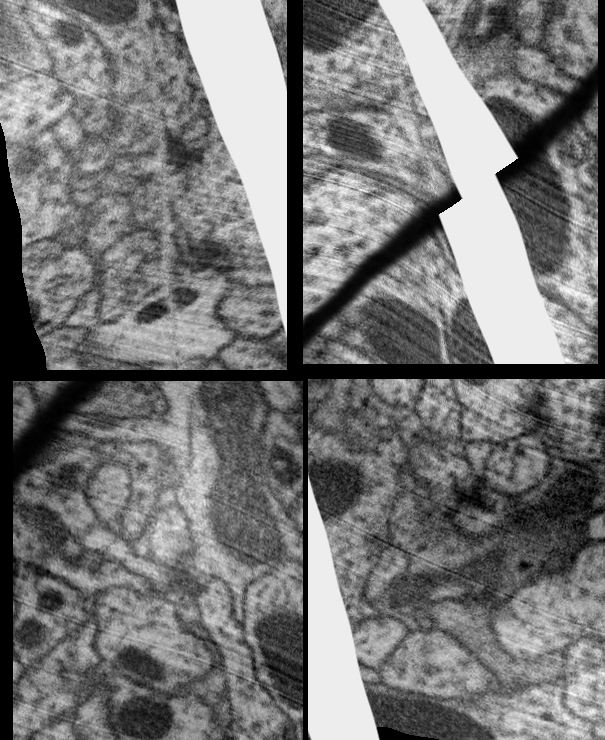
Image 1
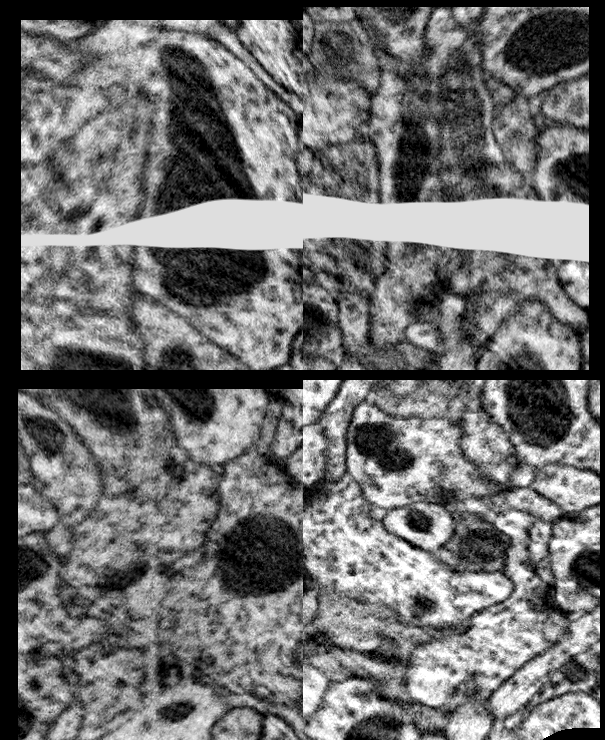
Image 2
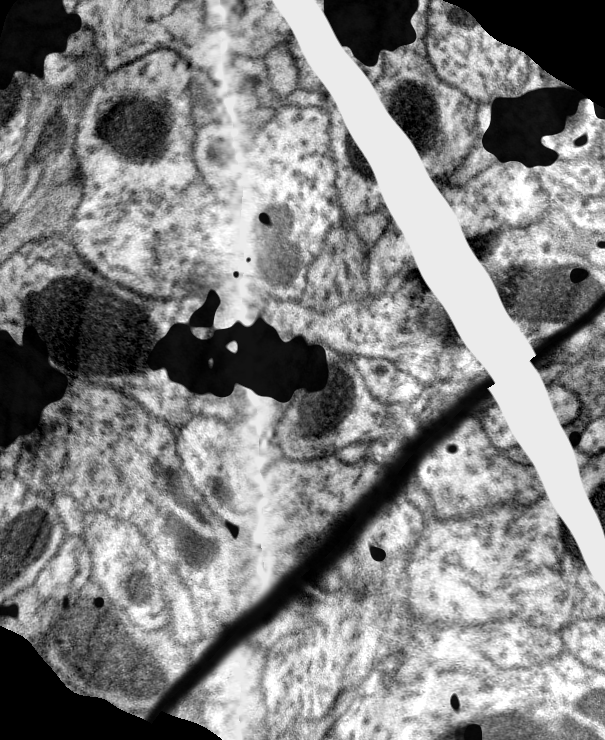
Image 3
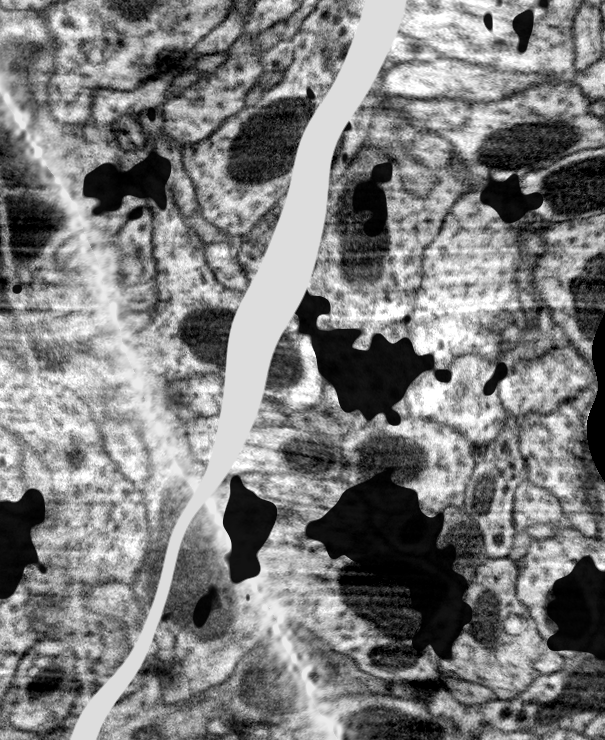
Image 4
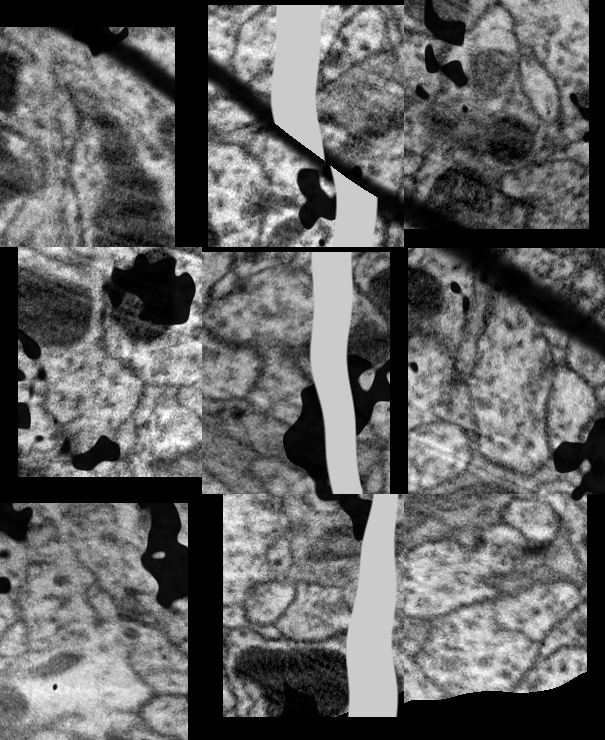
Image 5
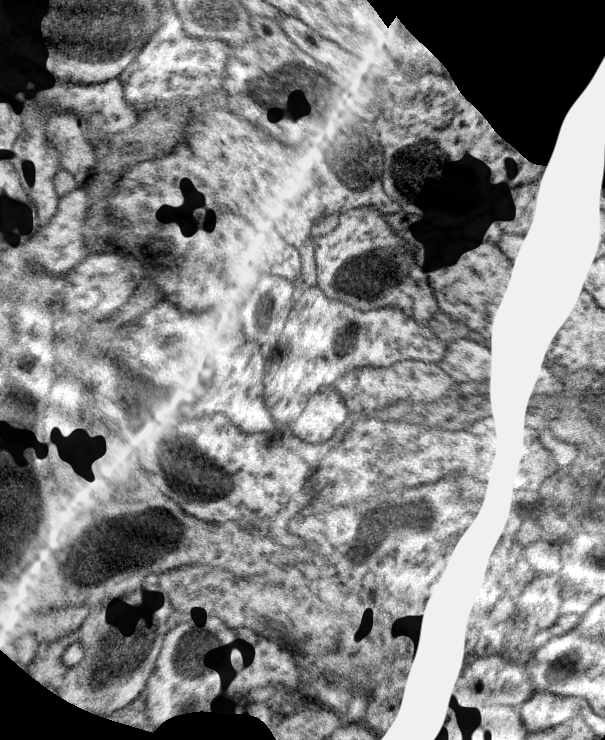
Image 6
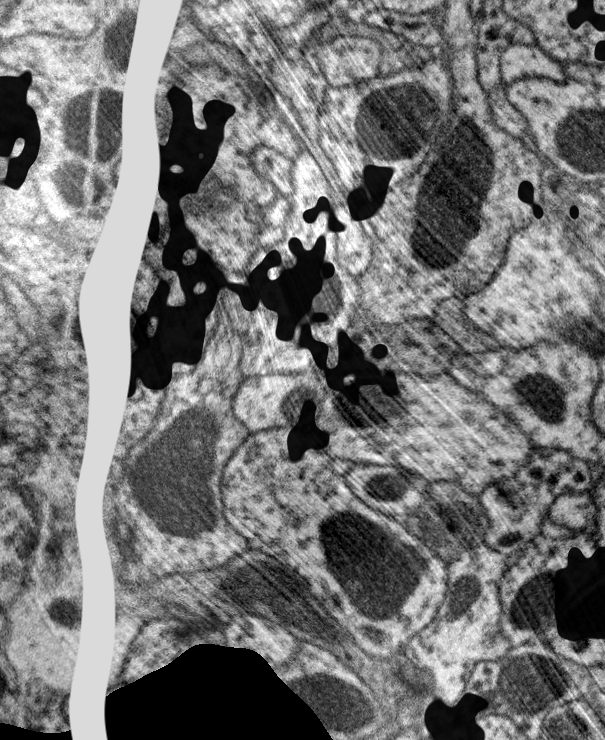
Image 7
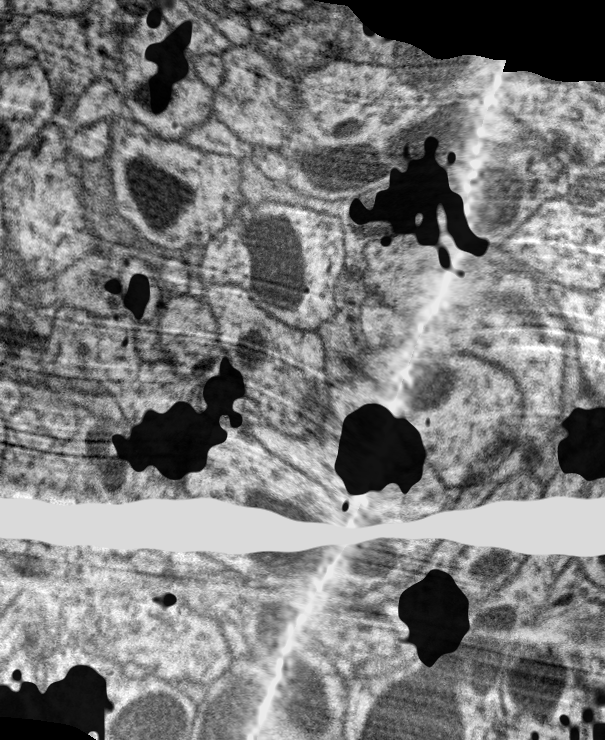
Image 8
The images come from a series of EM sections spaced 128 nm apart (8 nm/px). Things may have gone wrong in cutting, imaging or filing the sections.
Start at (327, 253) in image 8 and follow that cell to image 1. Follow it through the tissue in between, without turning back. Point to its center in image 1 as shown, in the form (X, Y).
(142, 638)

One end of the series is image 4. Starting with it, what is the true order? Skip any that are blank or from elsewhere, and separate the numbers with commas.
4, 7, 3, 2, 1, 5, 6, 8

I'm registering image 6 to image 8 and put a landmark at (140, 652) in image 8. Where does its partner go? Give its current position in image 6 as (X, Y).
(248, 615)

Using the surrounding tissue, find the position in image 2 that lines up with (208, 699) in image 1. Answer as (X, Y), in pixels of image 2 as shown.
(430, 425)

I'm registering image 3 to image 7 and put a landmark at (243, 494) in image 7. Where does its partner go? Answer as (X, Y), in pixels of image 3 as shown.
(132, 270)

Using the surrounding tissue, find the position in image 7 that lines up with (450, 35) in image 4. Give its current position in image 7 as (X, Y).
(545, 19)

